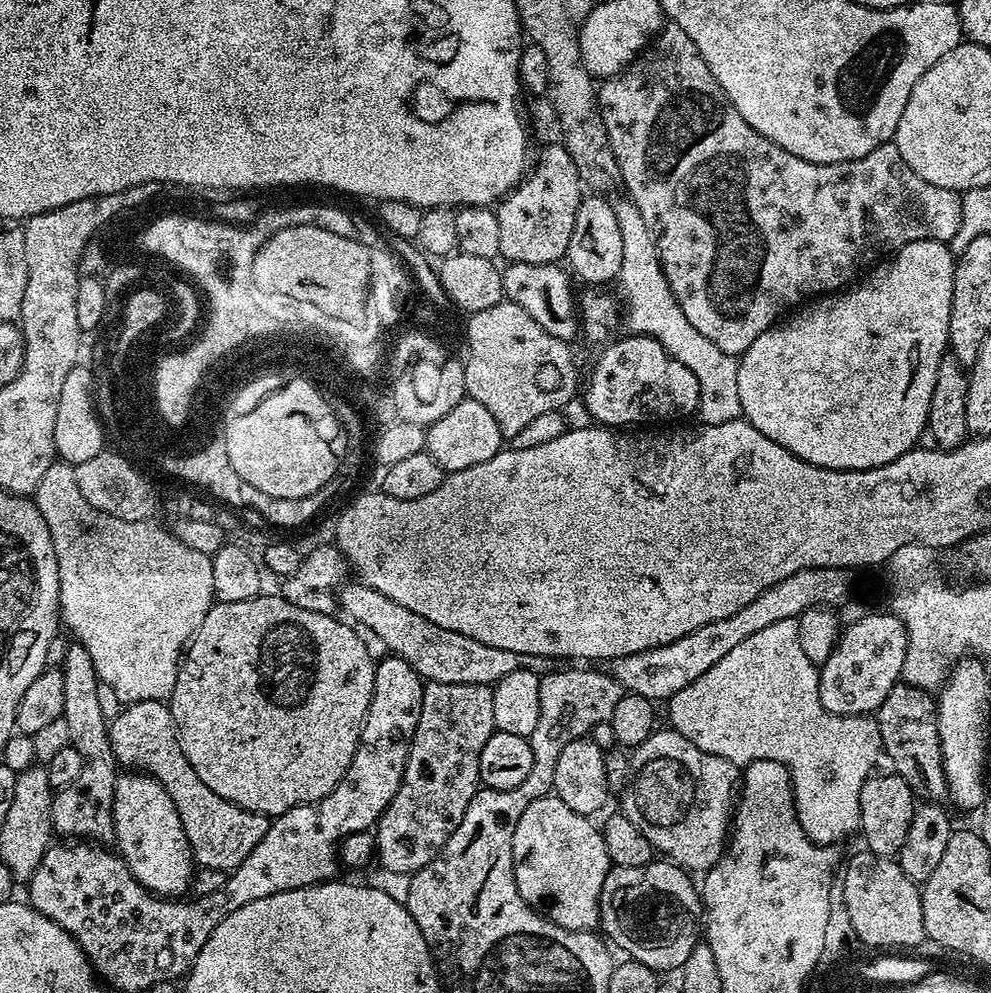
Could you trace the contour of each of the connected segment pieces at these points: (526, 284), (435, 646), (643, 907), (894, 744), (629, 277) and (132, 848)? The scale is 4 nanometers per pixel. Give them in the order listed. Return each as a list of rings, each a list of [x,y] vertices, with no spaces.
[[[509,263],[507,267],[503,269],[505,297],[511,303],[522,306],[522,310],[526,310],[526,314],[530,314],[542,330],[554,334],[554,338],[575,341],[576,332],[578,336],[578,296],[575,291],[572,293],[573,277],[559,263]]]
[[[348,580],[340,585],[337,592],[337,605],[341,611],[350,614],[358,622],[365,623],[382,642],[386,643],[389,653],[409,662],[411,668],[421,679],[436,682],[465,682],[467,685],[495,685],[506,674],[516,669],[530,670],[536,675],[558,672],[564,666],[563,661],[553,656],[518,654],[516,651],[485,646],[466,634],[445,630],[435,626],[429,619],[415,614],[406,606],[394,602],[380,591],[374,590],[360,580]]]
[[[667,858],[653,859],[646,866],[609,868],[606,882],[602,882],[600,895],[599,927],[604,928],[603,935],[613,945],[616,943],[624,951],[625,957],[642,962],[657,974],[665,974],[671,968],[672,971],[680,969],[686,958],[690,958],[690,950],[702,936],[702,896],[697,885],[696,888],[692,885],[691,879],[693,877],[685,869]]]
[[[907,682],[895,684],[890,694],[886,694],[886,702],[875,712],[874,719],[880,731],[880,748],[892,763],[891,771],[904,779],[912,795],[921,801],[943,801],[948,795],[948,783],[942,766],[933,693]]]
[[[630,202],[623,203],[617,203],[615,210],[618,230],[622,230],[622,266],[618,285],[620,284],[619,295],[622,297],[623,311],[624,308],[628,311],[627,331],[637,336],[654,338],[672,359],[686,366],[690,374],[694,374],[694,378],[698,380],[700,395],[698,416],[703,423],[721,424],[741,419],[737,357],[718,350],[718,346],[714,346],[710,338],[702,338],[702,334],[698,334],[698,330],[694,330],[692,323],[682,314],[682,306],[678,306],[674,290],[670,290],[670,282],[666,282],[666,274],[660,265],[658,246],[650,226],[646,226],[646,218],[638,214],[638,206]]]
[[[135,770],[125,771],[116,777],[112,817],[114,844],[117,844],[115,847],[134,878],[138,878],[144,888],[149,888],[157,896],[183,897],[192,882],[194,861],[186,842],[186,830],[182,830],[182,818],[178,818],[178,810],[174,810],[170,794],[162,790],[153,776],[143,775]]]

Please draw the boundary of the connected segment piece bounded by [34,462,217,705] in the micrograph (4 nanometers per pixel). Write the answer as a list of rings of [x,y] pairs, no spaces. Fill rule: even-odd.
[[[57,462],[42,474],[42,482],[38,482],[34,493],[34,499],[42,518],[46,518],[46,526],[50,526],[50,538],[54,542],[54,554],[58,558],[58,582],[60,583],[60,618],[63,627],[73,632],[75,643],[82,645],[86,654],[90,654],[90,662],[94,662],[96,678],[105,689],[108,688],[120,699],[121,705],[142,702],[143,700],[167,701],[174,690],[176,672],[180,669],[182,649],[192,639],[192,635],[202,626],[202,618],[212,608],[217,599],[214,588],[212,557],[202,554],[198,550],[188,547],[179,536],[168,532],[148,520],[138,522],[126,522],[122,518],[114,518],[94,510],[86,498],[82,498],[82,490],[78,490],[78,481],[74,479],[74,467],[71,464]]]

